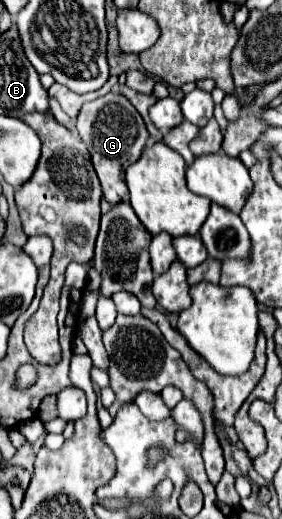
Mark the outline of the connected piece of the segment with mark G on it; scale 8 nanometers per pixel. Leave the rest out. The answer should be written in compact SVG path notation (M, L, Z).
M109 92L93 102L83 104L83 108L77 114L77 132L87 144L95 172L103 186L103 196L109 200L109 204L121 202L129 194L127 184L125 184L125 170L135 160L139 160L145 148L145 142L149 138L143 118L123 94Z

